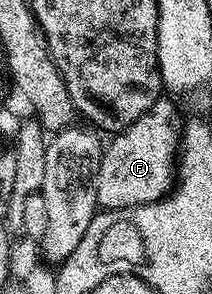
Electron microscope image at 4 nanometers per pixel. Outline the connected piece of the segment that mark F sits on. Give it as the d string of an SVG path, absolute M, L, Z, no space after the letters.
M157 99L145 115L135 119L126 130L117 132L103 148L96 170L95 195L99 208L124 210L154 205L172 190L182 131L178 123L176 127L176 107L166 99Z

